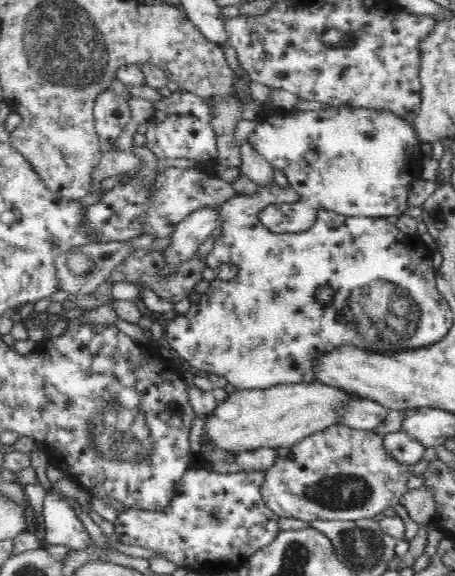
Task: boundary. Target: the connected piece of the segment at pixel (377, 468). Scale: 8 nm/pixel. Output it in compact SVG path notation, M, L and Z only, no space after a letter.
M342 423L307 436L291 446L288 454L278 455L276 463L266 471L262 486L264 503L280 519L292 518L309 523L314 520L356 522L364 518L374 519L387 508L401 504L402 496L410 492L409 480L414 477L410 465L398 463L384 449L384 439L385 435L376 434L375 430L358 430Z

